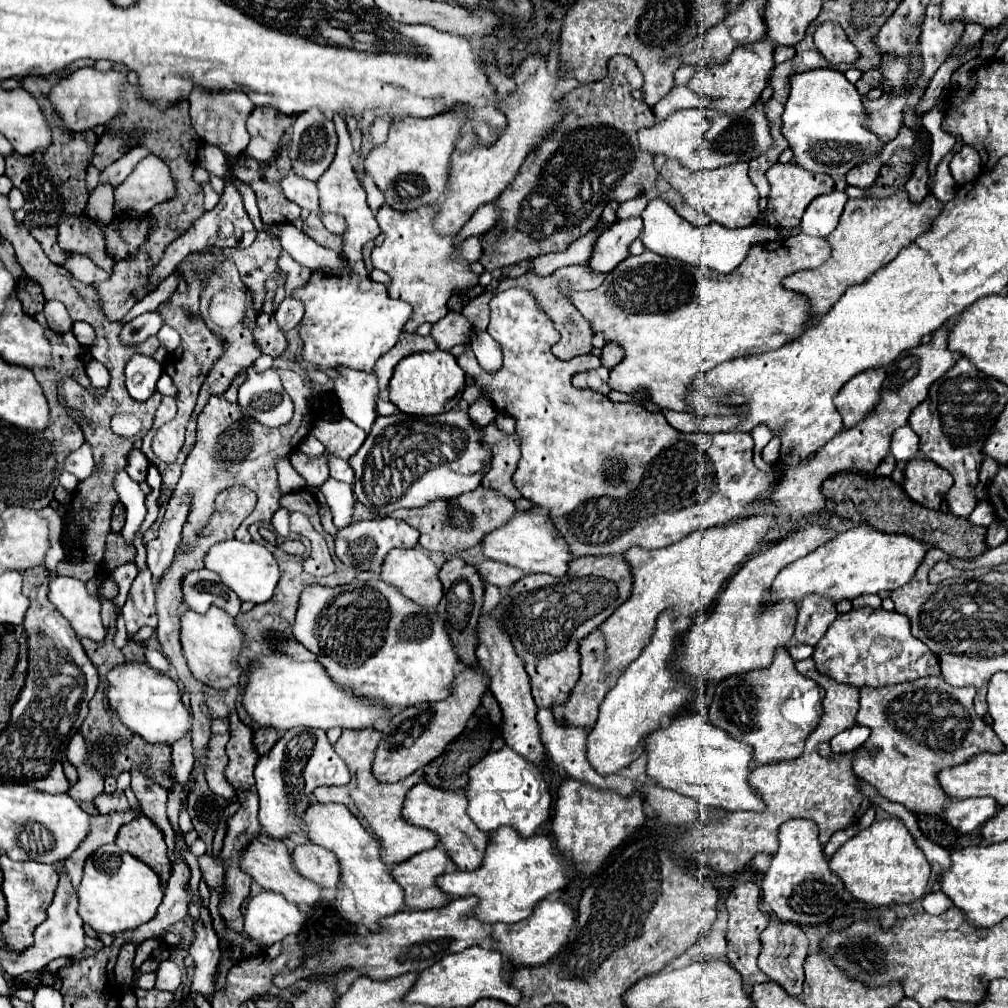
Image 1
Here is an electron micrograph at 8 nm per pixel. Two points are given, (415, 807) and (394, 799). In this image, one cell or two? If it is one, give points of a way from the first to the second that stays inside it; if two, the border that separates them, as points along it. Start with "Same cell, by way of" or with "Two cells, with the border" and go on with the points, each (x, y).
Two cells, with the border (423, 779), (407, 793), (402, 814), (407, 821), (410, 821), (410, 824), (436, 831), (440, 837), (439, 845)

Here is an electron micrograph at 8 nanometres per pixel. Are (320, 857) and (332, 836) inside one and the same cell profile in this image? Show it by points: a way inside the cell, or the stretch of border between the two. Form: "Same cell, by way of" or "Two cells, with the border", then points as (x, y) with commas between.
Two cells, with the border (311, 843), (327, 848), (338, 857), (341, 878), (337, 889)

